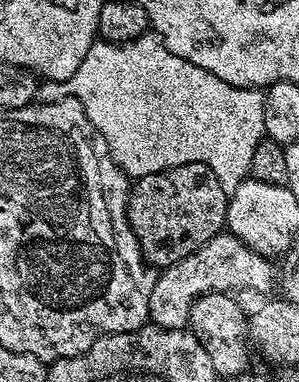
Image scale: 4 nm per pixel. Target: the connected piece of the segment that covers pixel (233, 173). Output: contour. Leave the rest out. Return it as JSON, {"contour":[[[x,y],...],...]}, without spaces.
{"contour":[[[151,31],[121,45],[96,40],[85,59],[81,59],[81,67],[73,71],[68,81],[42,80],[36,93],[40,104],[65,97],[78,99],[93,127],[97,127],[105,139],[112,159],[131,179],[175,169],[185,163],[205,163],[205,167],[217,175],[217,183],[230,195],[251,177],[253,151],[257,151],[257,143],[265,139],[265,107],[263,93],[258,88],[237,87],[225,83],[225,79],[217,79],[217,75],[181,59],[181,55],[173,55]]]}

